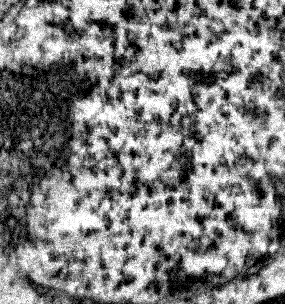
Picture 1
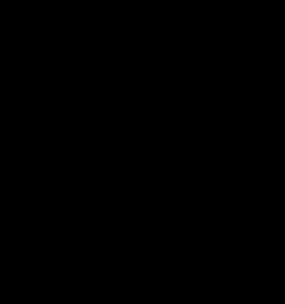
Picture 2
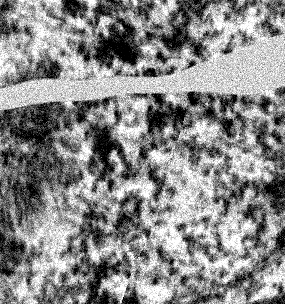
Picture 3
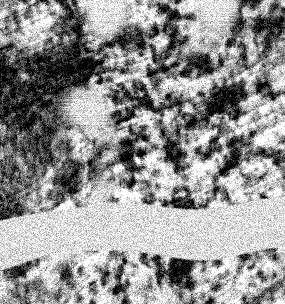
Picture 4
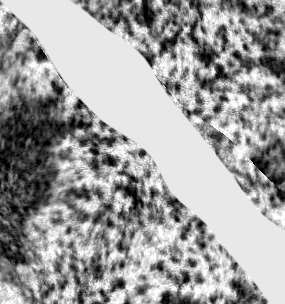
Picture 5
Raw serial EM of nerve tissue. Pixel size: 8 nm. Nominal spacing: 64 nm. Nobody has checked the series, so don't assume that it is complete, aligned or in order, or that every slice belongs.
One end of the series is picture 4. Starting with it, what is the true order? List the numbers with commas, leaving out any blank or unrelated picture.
4, 1, 5, 3

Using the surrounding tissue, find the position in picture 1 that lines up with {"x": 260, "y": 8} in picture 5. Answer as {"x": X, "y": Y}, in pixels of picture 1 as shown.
{"x": 270, "y": 22}

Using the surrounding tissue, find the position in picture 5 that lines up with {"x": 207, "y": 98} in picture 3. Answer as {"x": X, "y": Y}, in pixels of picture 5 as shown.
{"x": 205, "y": 70}

